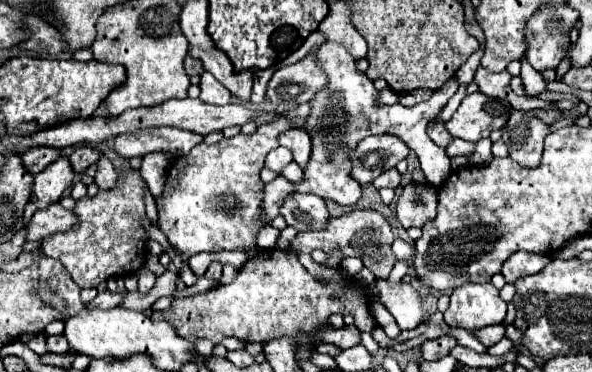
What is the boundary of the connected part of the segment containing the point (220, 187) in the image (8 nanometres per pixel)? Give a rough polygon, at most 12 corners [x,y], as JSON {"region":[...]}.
{"region":[[287,130],[197,144],[159,228],[187,256],[257,248],[265,156]]}

